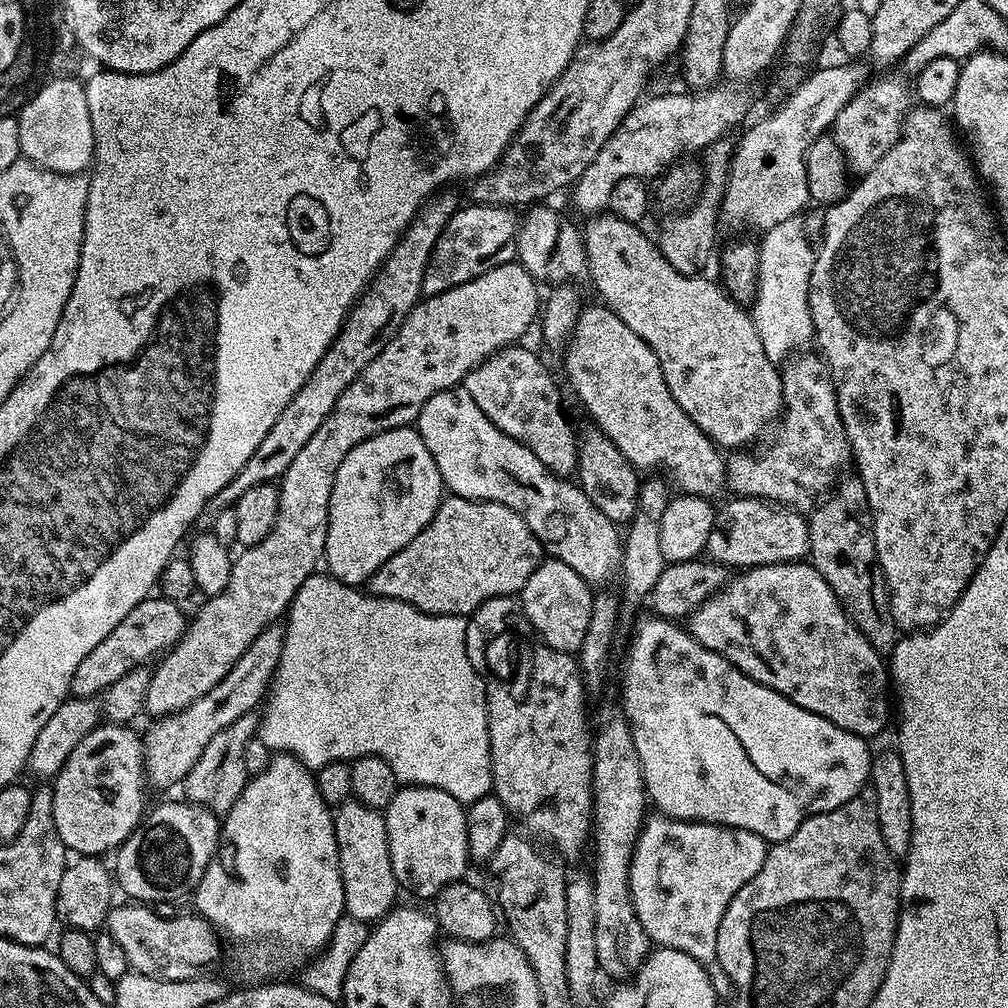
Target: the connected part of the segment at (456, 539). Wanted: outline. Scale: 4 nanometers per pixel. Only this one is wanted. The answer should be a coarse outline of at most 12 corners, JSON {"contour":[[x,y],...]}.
{"contour":[[445,495],[366,581],[432,616],[515,597],[545,555],[510,506]]}

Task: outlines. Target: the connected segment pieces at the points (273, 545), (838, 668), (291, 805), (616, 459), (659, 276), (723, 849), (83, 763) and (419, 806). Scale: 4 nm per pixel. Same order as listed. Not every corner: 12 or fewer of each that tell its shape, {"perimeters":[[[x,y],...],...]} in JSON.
{"perimeters":[[[518,262],[421,299],[278,481],[278,518],[152,668],[198,702],[324,559],[342,458],[538,320]],[[810,562],[733,575],[687,617],[706,650],[855,736],[885,659]],[[273,755],[223,813],[195,911],[241,970],[345,915],[334,812]],[[595,426],[579,437],[575,475],[613,524],[640,506],[637,469]],[[583,225],[588,280],[724,450],[784,406],[781,369],[715,279],[643,227]],[[649,815],[628,867],[653,945],[696,959],[717,997],[734,894],[762,870],[750,830]],[[97,724],[54,777],[69,853],[103,857],[146,815],[144,746]],[[397,787],[383,809],[401,889],[435,898],[463,881],[465,805]]]}

